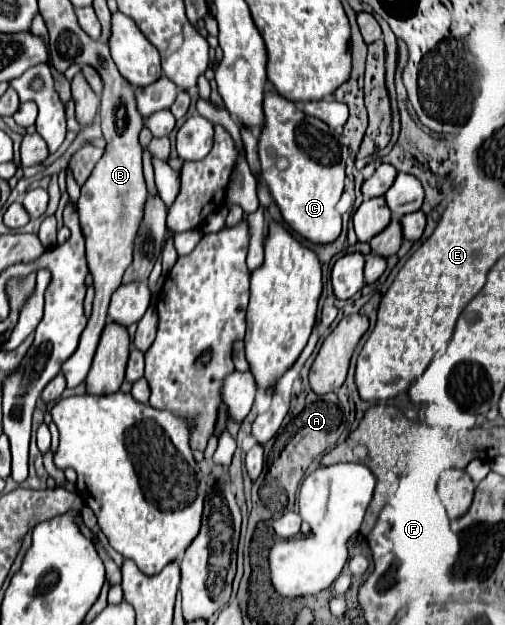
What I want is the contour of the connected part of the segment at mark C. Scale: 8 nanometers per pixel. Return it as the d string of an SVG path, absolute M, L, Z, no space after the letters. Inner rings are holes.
M278 92L264 96L264 128L258 140L258 154L260 154L260 168L262 178L270 188L270 194L276 202L276 206L282 212L284 222L298 232L302 238L306 238L312 244L330 244L340 236L342 230L342 216L336 210L336 204L344 192L344 166L348 158L348 150L344 148L340 134L332 132L330 126L326 126L322 120L302 114L294 102L282 98ZM284 156L288 158L290 166L286 170L276 168L276 158Z

